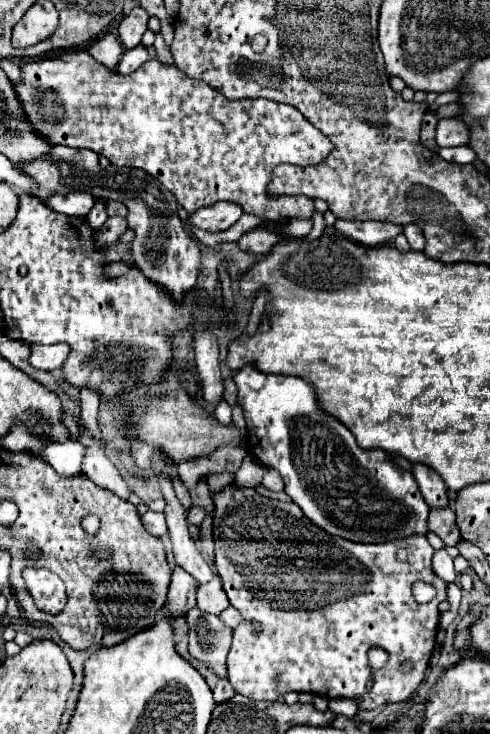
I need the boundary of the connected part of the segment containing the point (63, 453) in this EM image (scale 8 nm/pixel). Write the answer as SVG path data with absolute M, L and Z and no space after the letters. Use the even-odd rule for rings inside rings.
M66 441L66 443L50 443L44 447L38 457L44 459L60 477L74 477L80 473L80 463L84 459L86 449L78 441Z

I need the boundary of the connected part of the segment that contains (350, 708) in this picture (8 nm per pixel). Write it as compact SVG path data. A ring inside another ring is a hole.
M332 699L330 707L334 707L338 715L346 715L346 717L354 717L358 713L358 703L354 699Z

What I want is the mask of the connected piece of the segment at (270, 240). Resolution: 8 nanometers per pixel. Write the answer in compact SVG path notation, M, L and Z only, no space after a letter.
M264 227L252 229L248 233L244 233L238 239L238 247L246 253L256 253L256 255L266 255L276 243L280 241L280 237L274 231L268 231Z

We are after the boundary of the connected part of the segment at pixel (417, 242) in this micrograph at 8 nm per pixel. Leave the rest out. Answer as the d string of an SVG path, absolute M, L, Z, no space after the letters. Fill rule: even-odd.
M406 225L406 227L404 227L404 235L406 235L406 239L408 239L408 243L410 243L410 247L412 247L414 251L424 251L426 239L424 239L424 235L422 235L422 229L418 229L416 225Z

